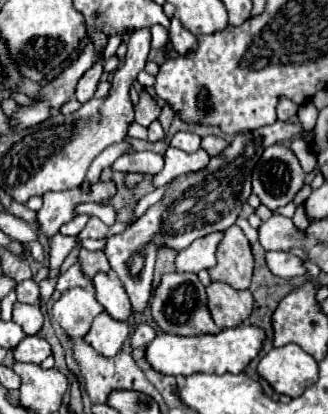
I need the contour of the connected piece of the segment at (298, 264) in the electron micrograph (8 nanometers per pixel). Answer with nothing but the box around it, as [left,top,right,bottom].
[266,252,304,278]

